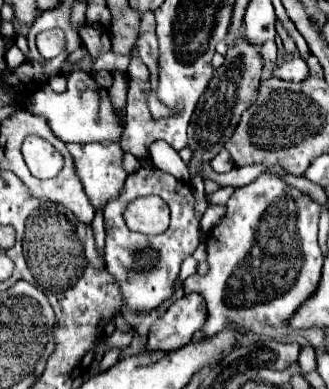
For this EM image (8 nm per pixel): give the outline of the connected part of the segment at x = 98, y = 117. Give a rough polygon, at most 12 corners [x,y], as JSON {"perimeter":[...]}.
{"perimeter":[[73,71],[41,85],[25,107],[63,143],[119,141],[107,89]]}

